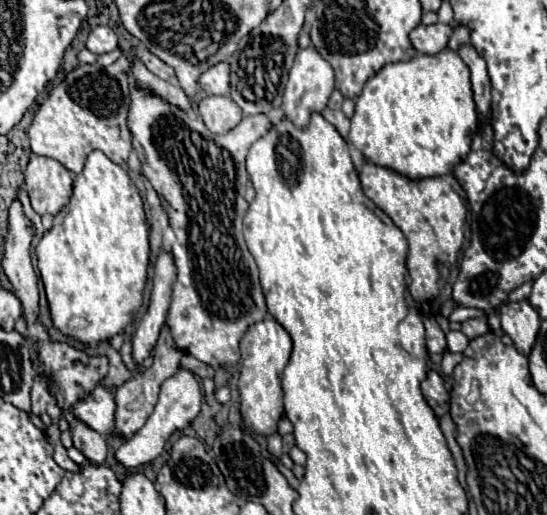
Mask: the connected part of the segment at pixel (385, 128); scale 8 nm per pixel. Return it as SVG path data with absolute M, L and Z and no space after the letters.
M445 48L437 56L415 54L407 62L383 66L355 100L355 114L351 118L347 140L365 156L367 162L381 164L401 176L409 176L409 180L423 180L425 176L451 174L453 166L469 154L475 132L477 110L473 104L473 92L469 92L465 62L457 56L457 52Z

